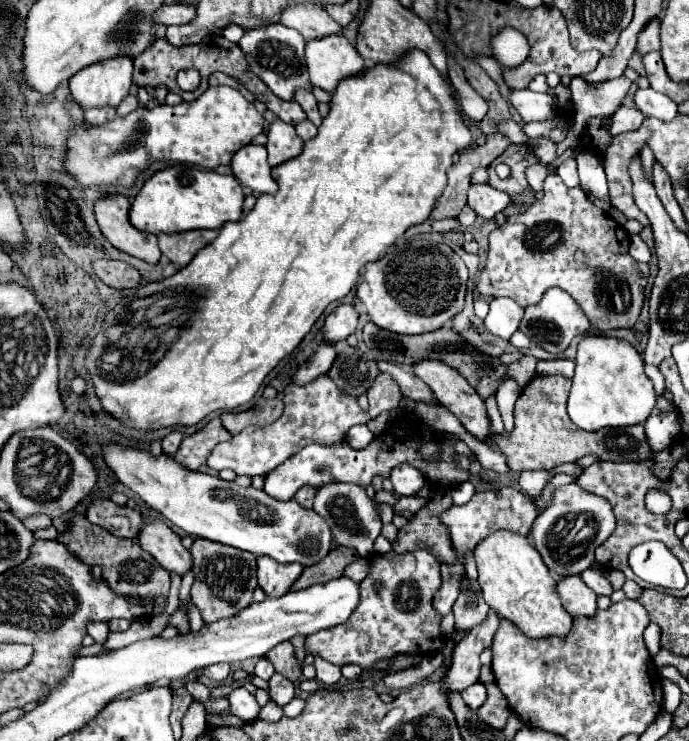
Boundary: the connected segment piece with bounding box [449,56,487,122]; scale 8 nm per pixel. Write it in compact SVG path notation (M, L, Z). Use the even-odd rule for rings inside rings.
M449 56L449 76L459 92L459 106L465 112L465 116L473 122L481 122L487 116L487 102L483 96L477 96L477 92L469 86L469 82L461 72L461 66L453 62L451 56Z

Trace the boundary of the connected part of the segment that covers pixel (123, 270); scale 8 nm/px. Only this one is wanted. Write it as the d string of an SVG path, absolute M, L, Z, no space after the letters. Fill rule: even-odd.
M95 260L93 262L95 274L113 288L125 290L125 288L137 288L139 286L139 272L125 264L125 262L115 262L115 260Z

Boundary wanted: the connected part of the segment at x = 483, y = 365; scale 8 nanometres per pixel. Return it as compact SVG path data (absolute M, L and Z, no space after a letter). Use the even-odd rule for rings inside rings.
M369 322L363 330L363 340L369 348L379 348L377 356L381 356L381 360L389 360L389 362L397 362L397 364L409 364L409 366L413 366L421 360L441 360L441 362L445 362L447 366L455 368L473 386L473 390L481 396L481 400L487 400L489 396L493 396L507 378L513 378L519 384L519 390L523 390L535 378L537 360L533 356L523 356L523 360L519 360L517 364L505 366L499 358L485 356L483 352L479 352L477 348L467 344L461 338L461 334L457 334L455 330L451 330L447 326L439 328L437 332L429 332L429 334L399 336L399 334L381 330L381 328L377 328ZM521 362L523 362L523 370L521 370Z

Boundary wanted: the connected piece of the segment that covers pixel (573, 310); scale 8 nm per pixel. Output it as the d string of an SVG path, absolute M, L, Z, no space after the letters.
M551 288L549 292L545 292L545 296L541 298L539 304L525 308L525 316L521 320L521 332L529 336L529 340L533 344L537 344L539 348L551 352L551 354L561 354L569 348L571 340L579 334L585 334L591 328L589 318L585 316L585 312L579 308L579 304L561 288Z

